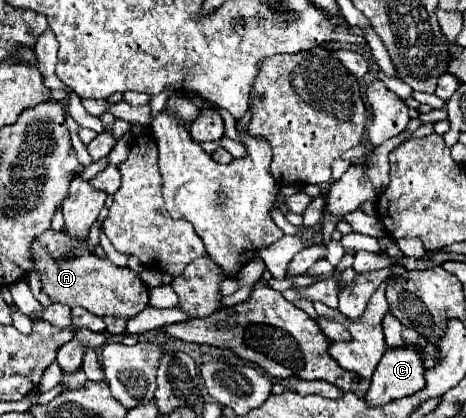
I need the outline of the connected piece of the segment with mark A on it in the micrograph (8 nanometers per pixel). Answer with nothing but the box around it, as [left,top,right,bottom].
[31,229,149,317]

